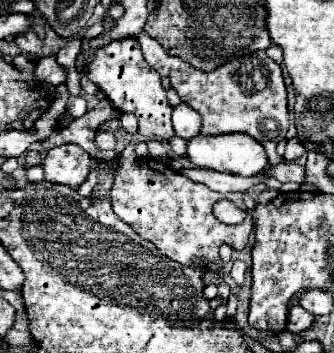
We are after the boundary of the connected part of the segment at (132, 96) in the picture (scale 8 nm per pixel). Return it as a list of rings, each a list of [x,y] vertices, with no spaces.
[[[122,39],[112,41],[106,47],[100,47],[96,57],[90,63],[88,79],[104,91],[104,95],[112,101],[112,105],[122,113],[134,113],[138,117],[138,133],[144,137],[160,137],[160,139],[172,139],[174,129],[170,123],[172,107],[166,101],[166,91],[160,83],[160,75],[144,61],[140,43],[136,39]]]

